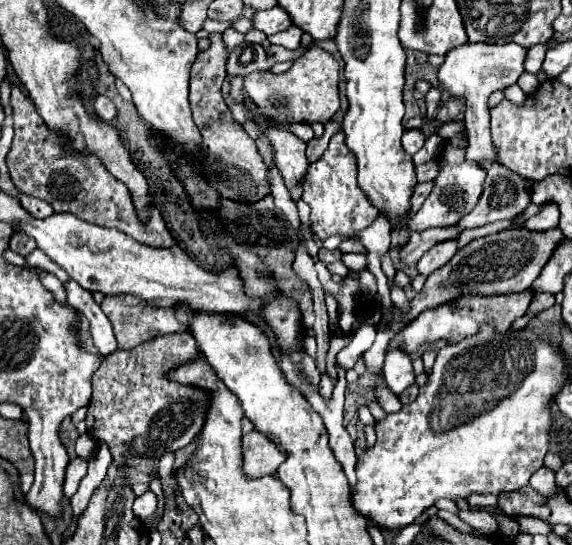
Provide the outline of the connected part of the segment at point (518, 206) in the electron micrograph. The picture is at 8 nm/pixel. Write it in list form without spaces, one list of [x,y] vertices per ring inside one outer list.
[[[487,159],[477,161],[477,165],[487,171],[487,177],[485,177],[485,183],[483,183],[481,203],[477,203],[475,211],[471,211],[469,215],[465,215],[459,221],[459,223],[463,223],[463,227],[471,229],[471,227],[481,227],[481,225],[487,225],[487,223],[493,223],[493,221],[511,219],[511,217],[515,217],[515,215],[519,215],[521,211],[527,209],[527,205],[531,203],[531,195],[529,195],[529,189],[527,189],[527,181],[519,173],[511,173],[511,171],[503,173],[503,165],[499,165],[495,161],[487,161]]]

